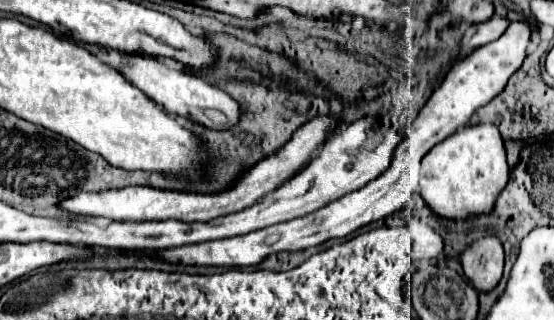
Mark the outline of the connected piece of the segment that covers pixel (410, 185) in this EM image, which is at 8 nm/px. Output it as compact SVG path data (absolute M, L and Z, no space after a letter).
M511 22L505 34L491 44L485 44L483 48L477 48L471 52L465 60L457 62L445 76L445 80L433 90L417 118L411 122L407 128L407 134L403 142L397 146L395 156L391 166L377 176L375 180L367 182L363 188L349 192L327 206L305 214L301 218L293 218L289 222L273 224L261 230L253 230L243 236L233 236L225 240L211 240L211 242L201 242L201 244L191 244L191 246L181 246L181 248L171 248L161 252L159 256L169 260L169 262L183 262L183 264L199 264L199 266L255 266L259 264L265 256L283 252L283 250L303 250L309 246L317 246L325 240L331 238L341 238L357 228L375 222L379 218L385 218L393 214L395 210L403 208L413 192L419 186L419 162L421 158L437 144L441 138L447 138L453 134L457 128L461 128L465 122L471 120L471 116L477 112L477 108L485 106L491 102L503 88L505 82L519 70L519 66L525 60L525 52L529 46L529 36L531 28L525 22Z

